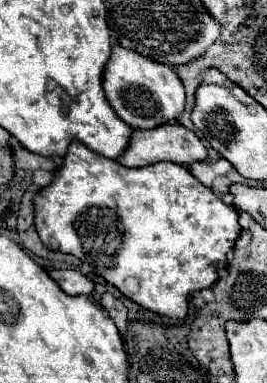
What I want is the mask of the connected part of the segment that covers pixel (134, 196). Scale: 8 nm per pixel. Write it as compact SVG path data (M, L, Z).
M71 142L61 170L55 172L51 186L43 188L35 198L35 226L43 244L51 250L61 250L91 264L99 276L117 286L121 294L167 318L185 318L189 296L193 290L211 288L219 280L219 270L227 268L227 254L233 250L241 234L239 212L221 202L221 198L203 186L187 166L159 162L131 170L117 160L107 160L95 154L81 142Z

